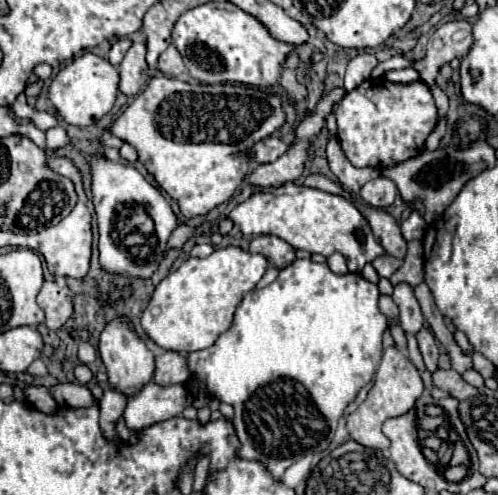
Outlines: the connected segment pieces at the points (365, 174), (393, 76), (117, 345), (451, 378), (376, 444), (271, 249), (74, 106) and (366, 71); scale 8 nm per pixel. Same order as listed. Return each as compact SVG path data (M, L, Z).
M329 137L329 145L327 145L327 159L329 159L329 167L333 171L333 175L339 179L341 187L351 191L353 195L359 193L359 189L371 181L379 177L379 169L357 169L349 163L349 159L345 157L345 153L341 151L341 145L337 141L337 137Z
M407 67L407 69L399 69L399 71L389 71L389 73L387 73L387 79L389 79L391 83L415 83L415 81L419 81L421 77L419 77L419 73L417 73L415 69Z
M115 319L111 321L103 333L101 333L101 341L99 341L99 355L101 361L107 367L107 375L109 375L109 385L115 391L121 391L127 397L137 395L151 379L153 379L153 371L155 371L155 357L153 353L145 347L143 339L139 339L133 331L133 327L125 321L125 319Z
M437 369L433 373L433 385L447 391L451 397L463 401L463 399L469 399L469 397L475 397L475 395L481 395L479 389L475 389L473 385L465 383L463 377L455 371L455 369L449 369L449 371L441 371Z
M397 347L383 349L383 359L375 373L375 383L367 393L367 399L347 417L347 431L349 431L351 439L355 439L357 443L361 443L363 447L369 447L369 449L387 449L389 441L381 433L383 421L389 417L399 417L399 415L407 413L415 405L415 401L421 393L423 393L423 381L419 377L419 371L411 363L411 359Z
M259 235L259 237L255 237L251 241L249 251L251 253L261 253L277 269L283 269L285 265L289 267L297 259L295 249L287 241L275 237L275 235Z
M83 53L77 57L71 65L63 67L51 81L49 85L49 99L57 107L59 115L69 123L69 125L79 125L87 127L97 123L103 115L111 111L115 105L117 97L117 87L119 87L119 71L115 65L111 65L107 59L93 55L93 53Z
M361 53L361 55L353 57L349 61L347 73L345 73L345 91L353 91L357 85L361 85L365 79L369 79L375 65L377 65L377 59L371 53Z

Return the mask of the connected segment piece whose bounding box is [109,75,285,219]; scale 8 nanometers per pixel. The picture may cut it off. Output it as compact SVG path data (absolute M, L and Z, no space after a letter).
M157 75L111 123L109 131L137 149L139 161L157 185L177 199L181 213L191 219L229 201L249 169L245 151L255 141L273 135L283 121L281 99L257 87L237 83L191 85Z

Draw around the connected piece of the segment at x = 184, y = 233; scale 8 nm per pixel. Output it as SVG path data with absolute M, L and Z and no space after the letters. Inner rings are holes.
M179 225L175 231L173 231L173 235L169 237L169 249L177 249L177 247L181 247L189 237L193 235L193 229L191 227L187 227L187 225Z

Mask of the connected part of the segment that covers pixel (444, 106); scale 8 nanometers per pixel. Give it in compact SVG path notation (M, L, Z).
M433 85L433 97L435 97L437 111L439 111L439 119L441 119L441 117L445 117L447 109L449 109L449 99L447 99L447 95L437 85Z

